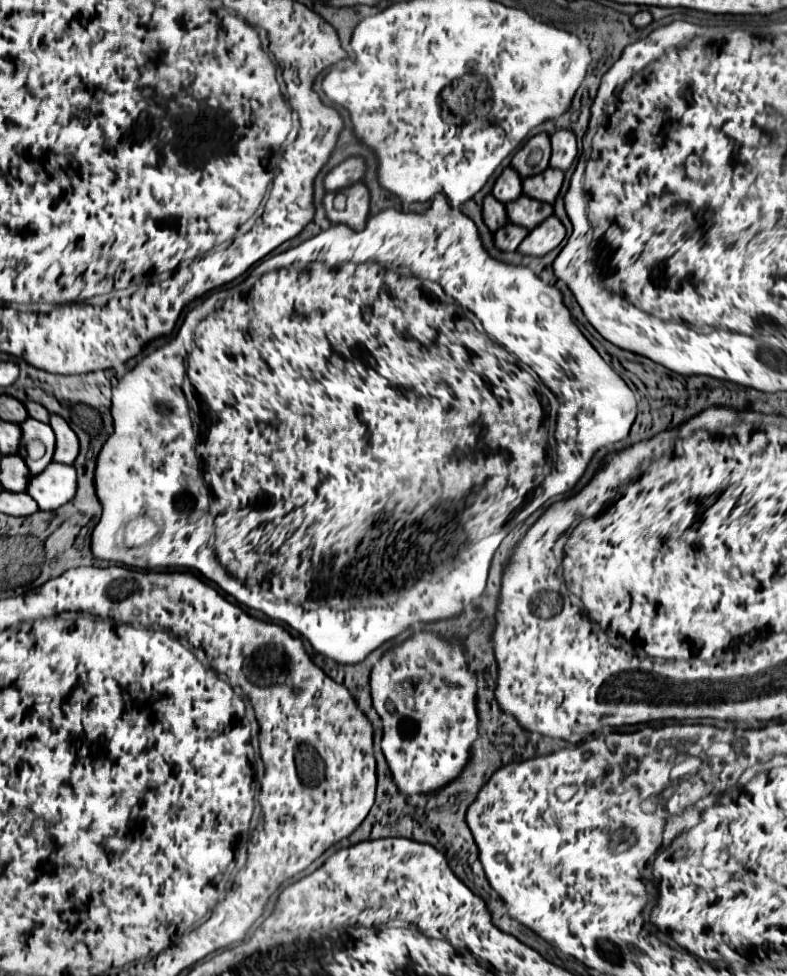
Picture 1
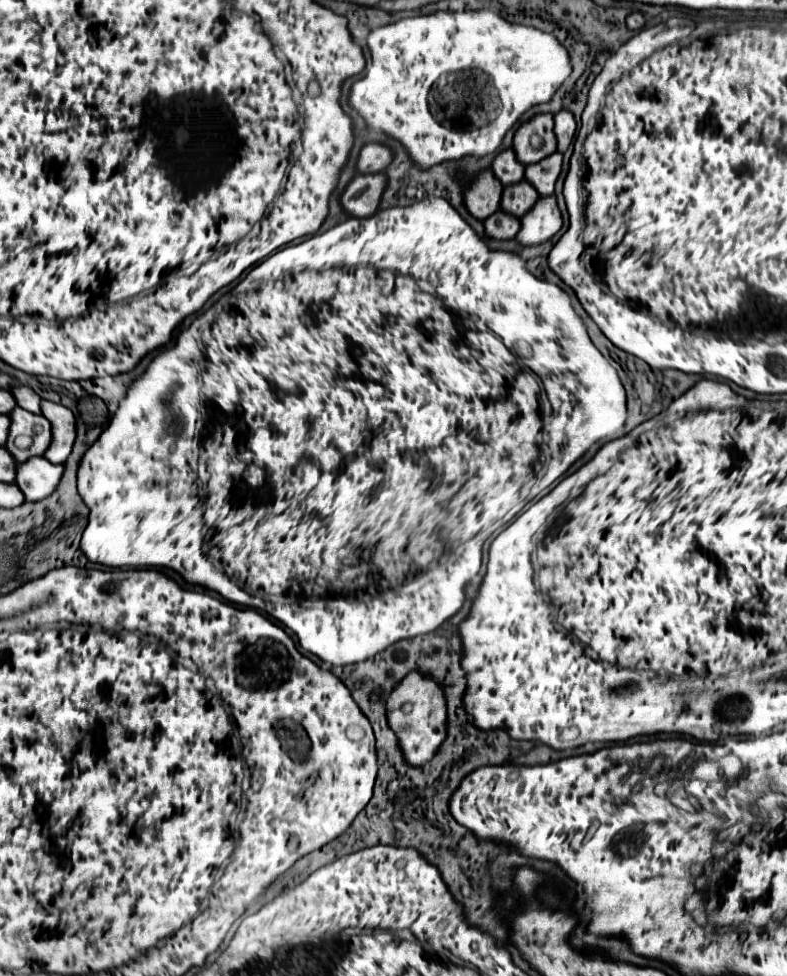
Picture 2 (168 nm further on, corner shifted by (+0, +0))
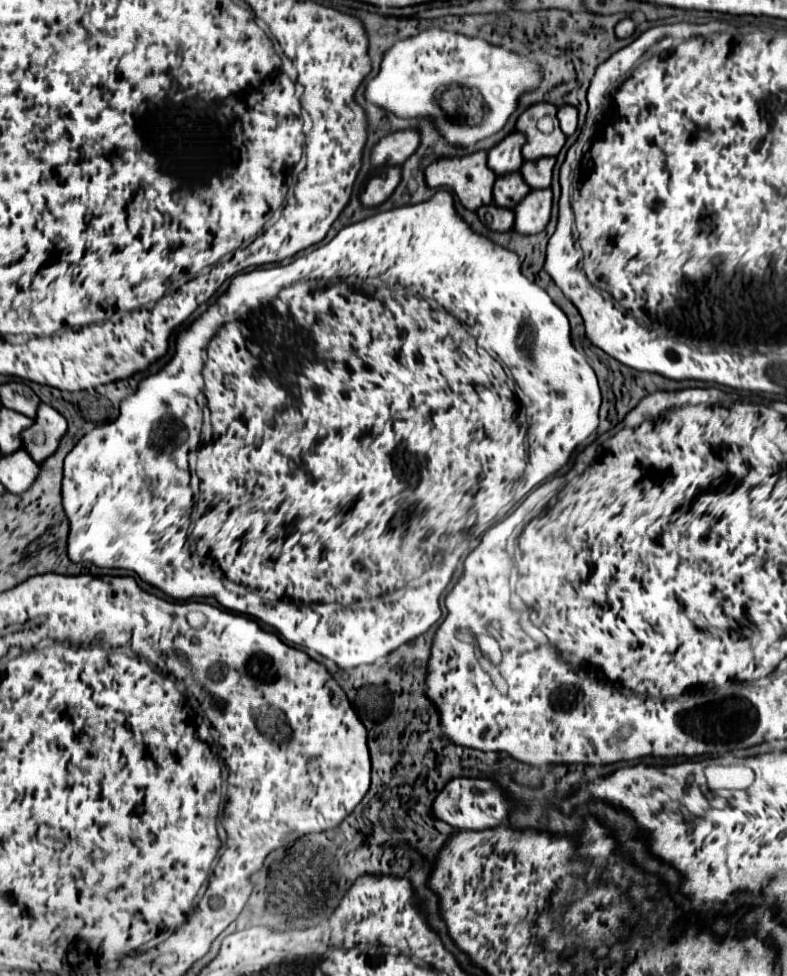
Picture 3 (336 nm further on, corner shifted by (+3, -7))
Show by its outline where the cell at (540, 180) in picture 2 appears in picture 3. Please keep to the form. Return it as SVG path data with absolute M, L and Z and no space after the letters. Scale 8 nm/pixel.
M546 158L546 160L534 160L534 164L526 164L520 168L522 178L532 190L542 190L550 188L552 182L552 168L554 168L556 158Z

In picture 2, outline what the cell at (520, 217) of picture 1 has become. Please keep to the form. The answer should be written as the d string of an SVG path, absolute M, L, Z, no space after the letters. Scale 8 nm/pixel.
M519 181L517 185L509 185L503 189L501 197L501 209L515 217L523 217L539 199L539 193L529 185L529 181Z

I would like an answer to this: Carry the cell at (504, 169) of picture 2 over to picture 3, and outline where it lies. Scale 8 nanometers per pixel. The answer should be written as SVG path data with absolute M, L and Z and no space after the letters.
M514 132L488 152L488 166L494 170L496 176L520 172L520 168L524 164L520 148L522 148L522 136L518 136L518 132Z

